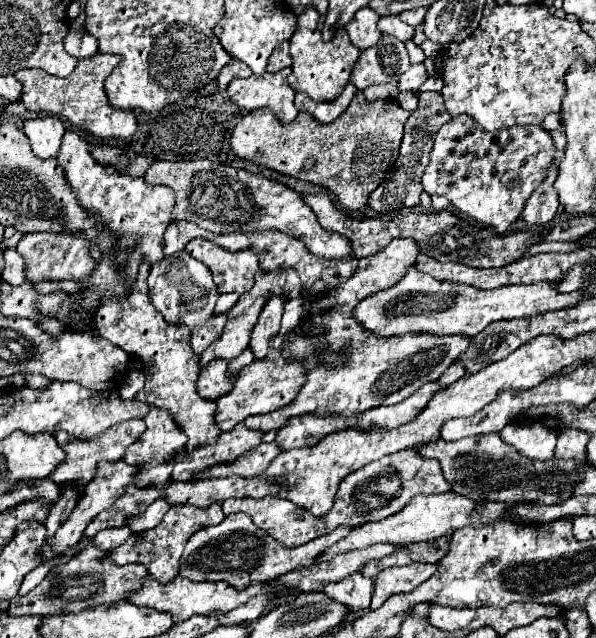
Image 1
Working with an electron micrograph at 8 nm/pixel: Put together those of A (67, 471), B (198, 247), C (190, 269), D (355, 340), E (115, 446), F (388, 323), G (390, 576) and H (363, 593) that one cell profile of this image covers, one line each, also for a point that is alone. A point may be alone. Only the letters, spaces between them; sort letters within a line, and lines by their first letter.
A E
B
C
D
F
G
H

